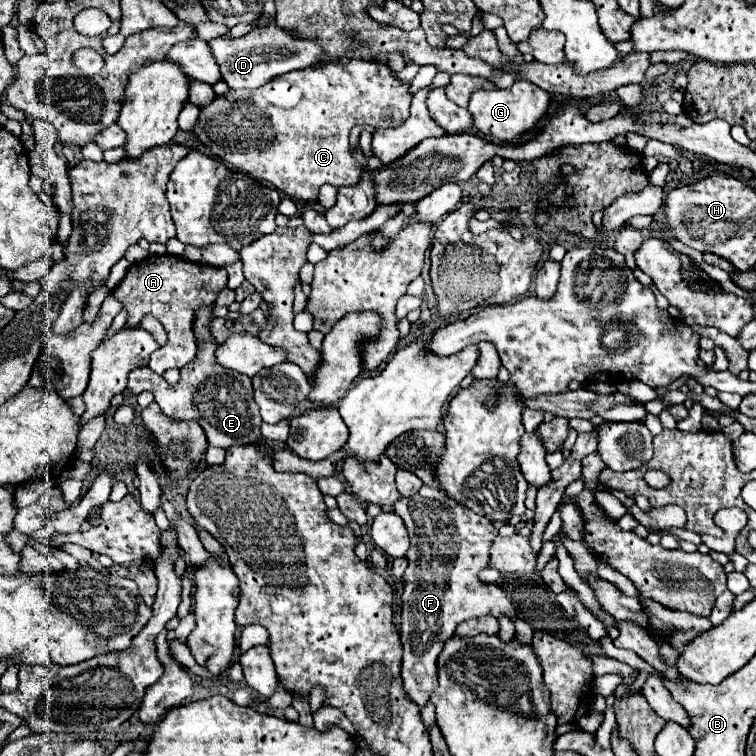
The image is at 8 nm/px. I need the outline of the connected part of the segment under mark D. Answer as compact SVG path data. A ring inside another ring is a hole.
M270 23L264 29L250 31L238 39L218 37L218 39L212 39L208 45L230 89L256 89L256 87L266 85L266 81L270 81L272 77L278 77L296 69L314 67L328 61L324 59L324 51L320 45L312 41L304 41L304 39L294 39L292 35L288 35L284 29L276 27L274 23Z

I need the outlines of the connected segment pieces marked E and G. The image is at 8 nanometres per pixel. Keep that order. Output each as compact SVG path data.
M206 305L196 311L192 329L198 343L198 355L192 359L192 363L182 367L182 377L176 385L170 385L162 375L154 373L150 367L140 367L130 373L128 389L134 395L142 391L154 393L154 399L160 405L160 409L172 419L198 421L198 425L204 429L208 437L208 445L212 447L228 449L234 445L258 443L262 417L254 401L250 377L244 377L242 373L232 373L224 369L222 365L216 365L214 351L218 349L218 343L214 341L212 331L210 331L210 325L214 319L212 309L214 305Z
M516 81L510 89L492 89L492 91L480 89L472 93L468 111L474 115L474 127L482 137L498 145L510 145L518 137L532 131L548 113L548 107L550 107L550 93L544 93L544 89L532 85L530 81Z

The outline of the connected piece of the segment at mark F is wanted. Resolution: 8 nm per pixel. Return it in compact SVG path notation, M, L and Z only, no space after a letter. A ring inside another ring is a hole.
M420 495L400 497L392 507L410 533L410 549L406 553L408 567L402 577L402 683L406 695L422 709L438 685L436 657L444 641L452 637L456 625L482 615L512 617L514 607L500 585L478 579L478 573L488 567L488 549L498 533L488 517Z

